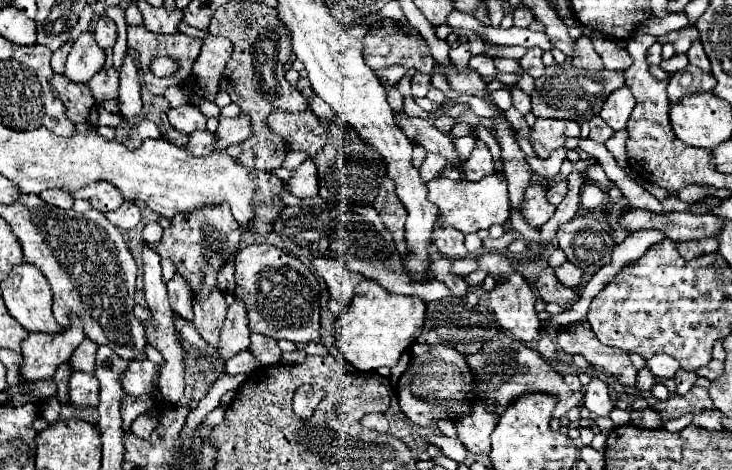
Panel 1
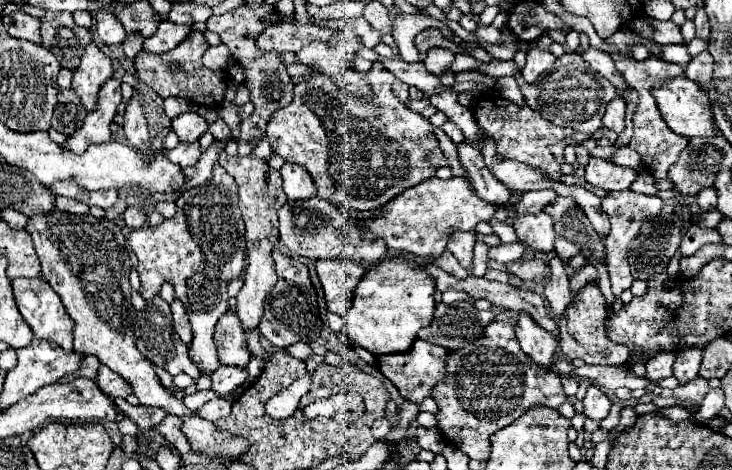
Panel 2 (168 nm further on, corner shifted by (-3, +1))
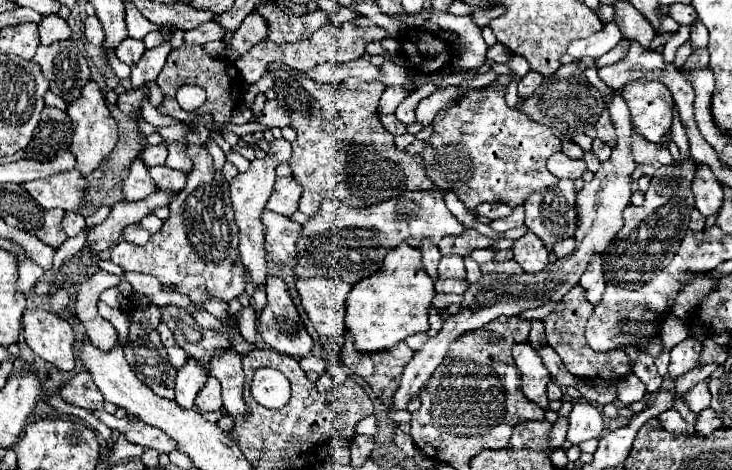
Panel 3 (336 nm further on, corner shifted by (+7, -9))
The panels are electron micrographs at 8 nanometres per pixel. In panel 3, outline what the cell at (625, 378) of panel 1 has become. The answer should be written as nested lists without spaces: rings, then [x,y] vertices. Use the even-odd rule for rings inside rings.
[[[580,284],[574,286],[558,304],[558,308],[544,318],[544,326],[546,326],[546,340],[548,344],[560,354],[566,370],[574,376],[582,376],[582,378],[620,378],[630,370],[628,358],[622,350],[606,350],[606,352],[596,352],[588,346],[586,338],[584,338],[584,326],[588,322],[588,318],[592,316],[594,306],[586,300],[586,292],[582,292]]]

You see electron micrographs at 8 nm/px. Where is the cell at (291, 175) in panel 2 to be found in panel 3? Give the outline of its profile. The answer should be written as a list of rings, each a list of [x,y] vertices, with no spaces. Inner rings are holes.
[[[292,176],[276,178],[276,186],[274,186],[274,192],[272,192],[266,208],[272,212],[278,212],[278,214],[284,214],[284,216],[292,216],[298,210],[300,194],[302,194],[302,188]]]

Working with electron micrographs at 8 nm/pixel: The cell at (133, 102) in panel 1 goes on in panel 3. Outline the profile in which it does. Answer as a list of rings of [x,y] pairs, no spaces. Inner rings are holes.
[[[136,158],[130,164],[128,178],[124,180],[124,186],[122,186],[122,192],[124,192],[126,200],[144,200],[154,190],[156,190],[156,184],[154,184],[154,180],[150,180],[146,164],[140,158]]]

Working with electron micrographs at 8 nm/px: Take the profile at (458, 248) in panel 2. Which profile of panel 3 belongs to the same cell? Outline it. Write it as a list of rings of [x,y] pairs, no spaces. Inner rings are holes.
[[[442,256],[438,264],[438,278],[466,278],[462,256]]]

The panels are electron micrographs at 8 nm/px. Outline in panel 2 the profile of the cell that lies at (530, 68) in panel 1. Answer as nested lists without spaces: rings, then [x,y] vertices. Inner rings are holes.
[[[530,48],[530,50],[528,50],[528,62],[526,62],[524,70],[522,70],[524,80],[526,80],[526,82],[534,82],[534,80],[536,80],[544,70],[548,70],[554,62],[556,62],[556,58],[554,58],[550,52],[540,50],[540,48]]]

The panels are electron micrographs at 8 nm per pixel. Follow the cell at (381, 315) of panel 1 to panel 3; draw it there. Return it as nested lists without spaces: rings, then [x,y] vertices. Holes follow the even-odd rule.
[[[408,244],[390,250],[382,268],[354,284],[346,300],[346,332],[354,338],[356,350],[382,352],[406,340],[410,334],[426,332],[430,328],[428,306],[434,294],[434,280],[424,272],[420,250]]]

